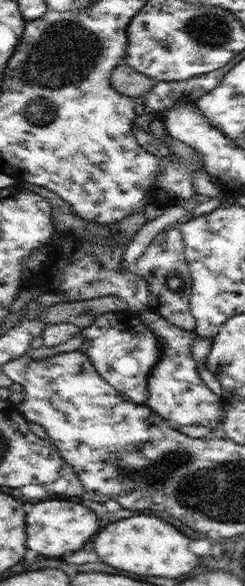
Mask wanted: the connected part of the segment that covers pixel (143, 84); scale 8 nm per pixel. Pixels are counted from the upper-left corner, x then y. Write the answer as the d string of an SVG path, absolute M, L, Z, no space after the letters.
M120 63L113 69L109 78L111 87L129 98L145 96L157 83L155 78L150 78L138 72L127 63Z

